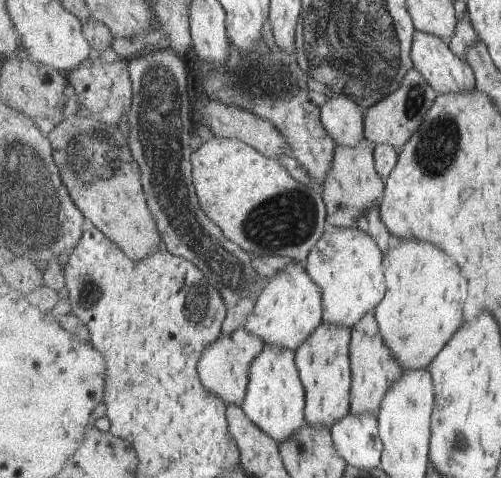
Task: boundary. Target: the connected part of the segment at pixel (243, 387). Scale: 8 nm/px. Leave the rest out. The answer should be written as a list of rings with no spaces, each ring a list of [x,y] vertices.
[[[243,326],[235,330],[231,335],[221,334],[218,340],[210,343],[210,345],[203,350],[202,357],[199,360],[199,373],[201,373],[202,382],[207,388],[207,391],[221,396],[226,401],[227,405],[243,405],[250,378],[250,367],[252,366],[254,359],[261,353],[261,350],[264,347],[265,343],[263,339],[252,334],[250,331],[247,331],[247,328]]]

